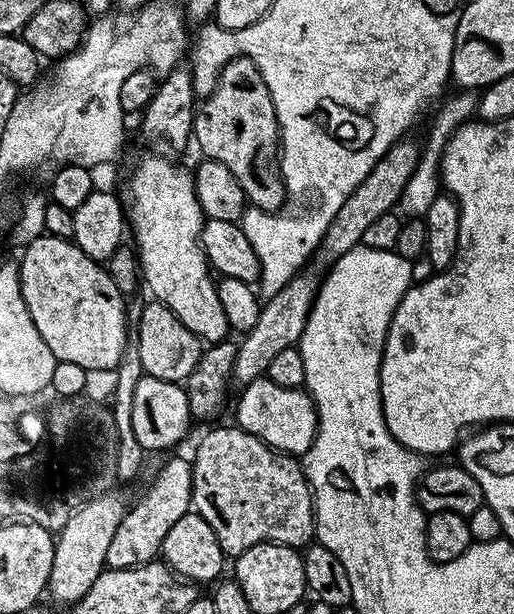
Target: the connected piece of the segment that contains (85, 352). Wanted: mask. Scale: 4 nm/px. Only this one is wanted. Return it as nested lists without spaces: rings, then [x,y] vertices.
[[[41,236],[27,243],[23,250],[24,255],[18,258],[22,300],[26,300],[30,320],[34,320],[34,328],[38,328],[42,340],[46,340],[46,348],[54,352],[57,362],[78,364],[78,368],[89,372],[115,371],[120,365],[124,349],[128,347],[129,320],[125,295],[118,292],[107,269],[86,256],[86,252],[82,252],[82,248],[78,248],[75,241],[66,238]]]

